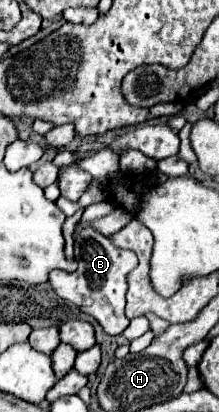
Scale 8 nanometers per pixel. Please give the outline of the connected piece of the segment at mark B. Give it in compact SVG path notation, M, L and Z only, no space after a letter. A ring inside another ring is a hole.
M106 201L98 203L98 205L90 205L86 207L82 221L78 223L82 229L74 231L74 253L76 253L76 261L78 261L78 269L74 273L62 273L62 271L54 271L54 275L50 275L50 285L54 287L56 295L64 301L74 303L80 311L92 315L100 327L108 333L108 335L120 335L126 327L128 327L128 317L124 315L124 295L126 295L126 273L130 273L136 265L138 259L132 251L124 251L118 249L110 243L110 239L102 237L100 233L96 233L90 227L92 219L104 217L112 211L114 207L108 205Z

